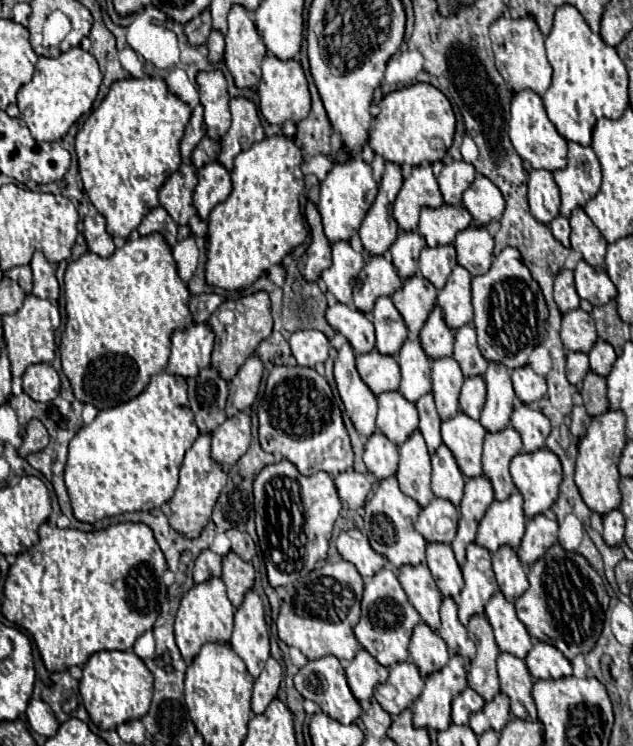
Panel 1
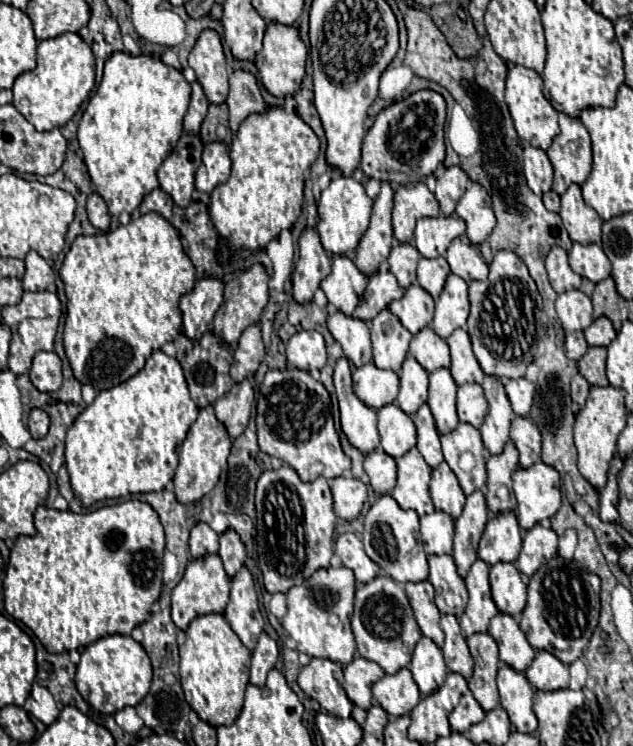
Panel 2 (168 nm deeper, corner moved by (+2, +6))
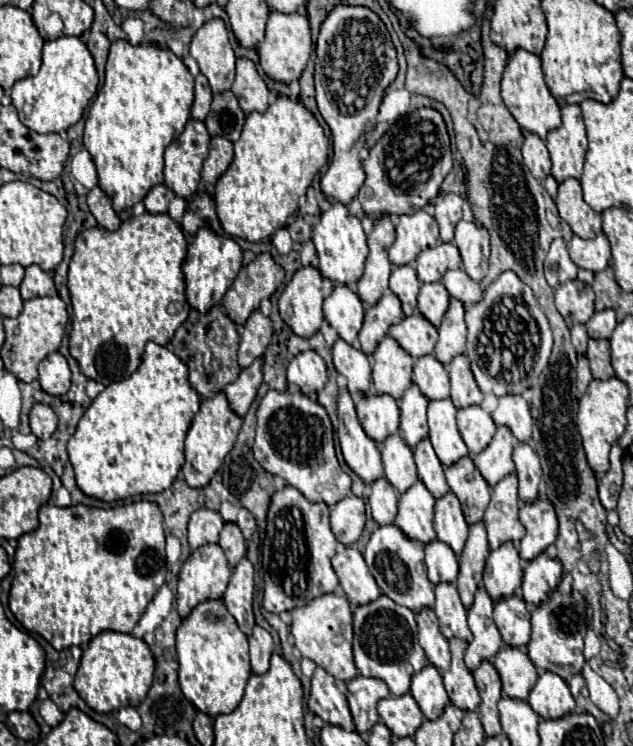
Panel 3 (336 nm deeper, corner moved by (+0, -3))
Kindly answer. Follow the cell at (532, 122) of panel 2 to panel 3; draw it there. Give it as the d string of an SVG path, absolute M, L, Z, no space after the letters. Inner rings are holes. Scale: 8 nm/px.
M519 48L509 56L509 62L507 62L507 66L503 70L503 78L501 78L501 96L503 96L503 102L507 104L509 112L515 116L515 120L519 122L519 126L523 130L535 132L537 136L545 138L549 130L561 126L561 108L559 108L557 100L551 96L551 92L543 80L541 60L537 54Z

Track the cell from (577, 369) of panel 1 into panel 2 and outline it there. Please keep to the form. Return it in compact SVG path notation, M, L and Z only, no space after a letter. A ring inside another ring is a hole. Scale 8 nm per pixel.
M575 331L571 335L567 335L567 341L565 341L565 351L567 351L567 357L573 359L573 361L579 361L585 353L587 353L589 345L583 337L581 331Z

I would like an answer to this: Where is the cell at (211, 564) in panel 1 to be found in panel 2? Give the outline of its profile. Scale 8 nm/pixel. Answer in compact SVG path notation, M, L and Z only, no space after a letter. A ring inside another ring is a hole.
M197 523L191 529L191 539L189 539L189 551L191 557L207 557L209 553L219 551L219 535L205 523Z

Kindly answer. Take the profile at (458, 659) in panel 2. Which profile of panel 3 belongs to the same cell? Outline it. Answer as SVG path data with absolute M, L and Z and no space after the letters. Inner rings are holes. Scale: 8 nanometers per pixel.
M453 638L449 640L451 646L451 668L447 672L443 672L443 682L445 682L445 690L451 698L451 704L459 706L459 710L471 710L477 712L479 708L479 692L475 688L473 682L473 674L467 670L465 662L463 662L463 654L465 654L465 642Z

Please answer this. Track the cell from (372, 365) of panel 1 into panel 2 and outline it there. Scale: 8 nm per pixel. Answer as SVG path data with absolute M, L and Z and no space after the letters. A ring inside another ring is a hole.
M373 361L353 367L353 391L373 409L393 403L399 391L399 377L391 369L377 369Z

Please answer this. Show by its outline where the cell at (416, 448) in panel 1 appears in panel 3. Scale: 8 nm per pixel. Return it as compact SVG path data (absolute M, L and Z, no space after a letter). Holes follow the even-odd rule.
M415 482L401 498L399 498L399 514L395 518L395 526L407 534L407 538L417 540L427 546L437 538L433 528L433 506L435 498L423 486L423 482Z

